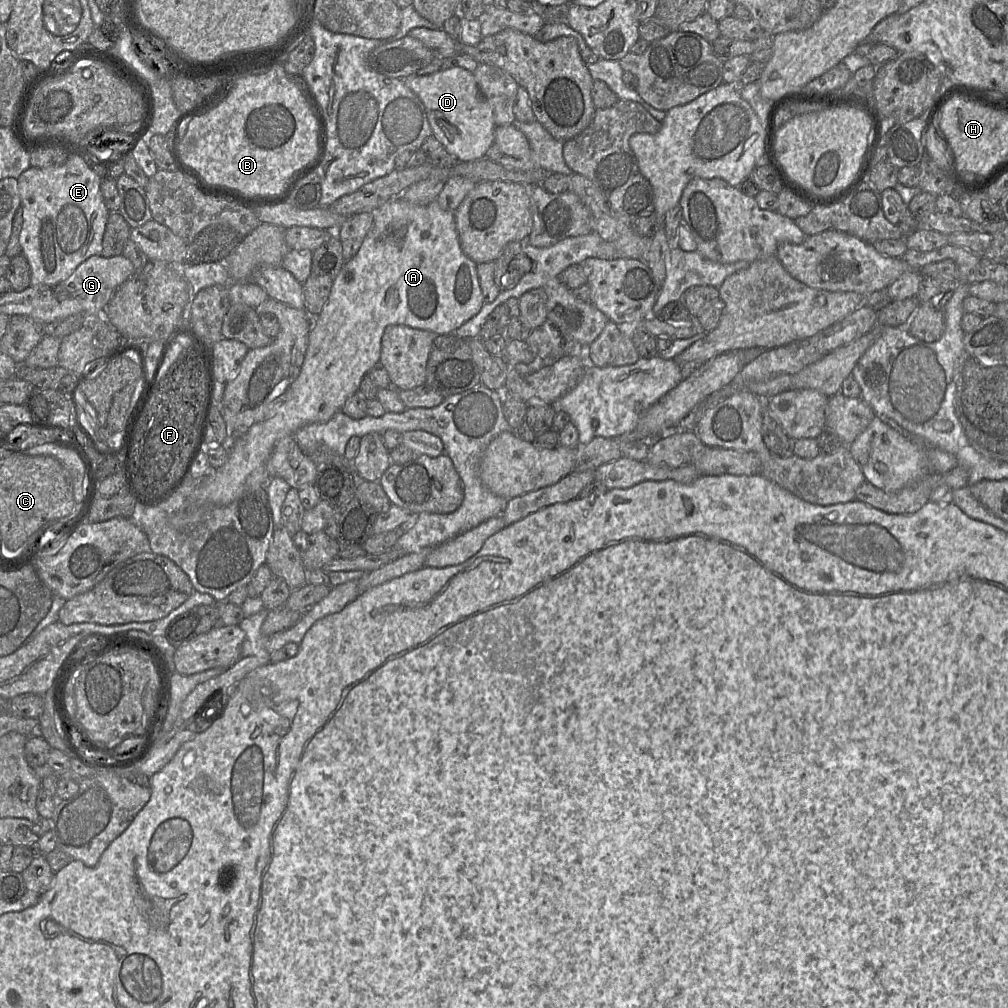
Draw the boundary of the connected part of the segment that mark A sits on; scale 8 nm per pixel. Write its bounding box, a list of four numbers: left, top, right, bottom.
[170,197,484,528]

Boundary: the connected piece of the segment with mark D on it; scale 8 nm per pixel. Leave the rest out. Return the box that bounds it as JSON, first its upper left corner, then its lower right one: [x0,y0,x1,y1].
[400,67,496,162]

